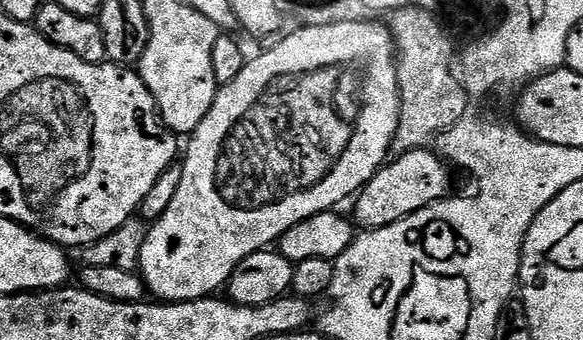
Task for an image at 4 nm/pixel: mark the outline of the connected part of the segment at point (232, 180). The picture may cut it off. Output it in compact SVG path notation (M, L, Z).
M369 20L364 22L338 22L338 23L328 23L323 26L310 27L307 24L303 25L301 28L297 28L292 31L292 33L281 40L275 41L274 47L271 50L266 50L263 54L258 54L247 61L246 66L240 72L240 76L236 76L236 80L232 80L232 84L221 87L218 91L218 95L214 98L214 103L212 108L208 112L208 116L204 116L204 120L200 120L200 124L195 128L194 133L189 135L187 144L184 146L184 158L186 154L186 162L181 163L182 168L182 179L180 180L180 188L176 191L176 196L172 199L172 204L168 204L168 208L160 215L157 222L153 223L149 227L146 233L146 243L144 248L140 252L140 260L138 261L138 270L142 280L145 282L145 289L155 294L153 297L157 299L159 303L165 304L168 302L195 302L201 298L208 298L219 293L218 289L225 287L229 283L232 272L240 264L240 260L244 260L248 256L252 256L252 252L257 250L265 250L267 248L273 247L277 243L278 239L284 236L284 232L288 232L288 228L292 228L296 224L300 224L304 220L308 220L312 216L317 214L322 214L326 210L334 210L341 204L345 198L353 199L357 195L358 191L362 189L363 186L368 184L368 180L372 180L372 176L377 170L381 170L383 166L386 165L388 159L391 157L392 151L391 146L393 144L393 138L396 136L397 125L400 124L400 114L401 114L401 92L400 84L397 82L397 64L396 51L395 51L395 41L394 36L391 34L389 27L378 20Z

